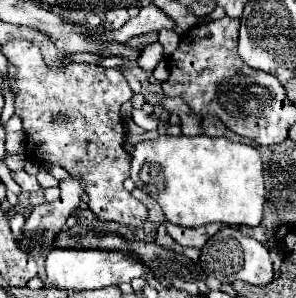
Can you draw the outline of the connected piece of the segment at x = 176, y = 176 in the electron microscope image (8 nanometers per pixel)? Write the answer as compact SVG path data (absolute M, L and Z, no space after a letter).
M168 136L138 142L132 150L130 178L164 210L168 222L198 228L210 222L258 226L266 202L260 152L248 144L210 136Z

